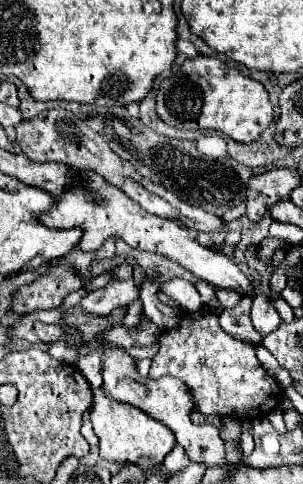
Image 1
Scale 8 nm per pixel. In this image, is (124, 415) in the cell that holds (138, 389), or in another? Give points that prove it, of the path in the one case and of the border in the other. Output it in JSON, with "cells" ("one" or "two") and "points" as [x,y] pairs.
{"cells":"two","points":[[101,388],[107,397],[119,401],[119,403],[126,403],[127,405],[137,407],[137,409],[147,413],[149,417],[160,421],[164,425]]}

